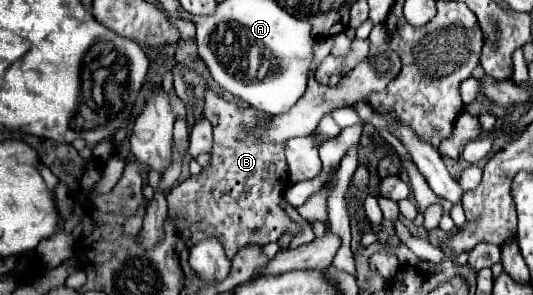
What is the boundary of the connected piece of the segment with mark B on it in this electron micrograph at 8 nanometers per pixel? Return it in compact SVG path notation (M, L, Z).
M206 89L204 117L214 127L214 143L210 151L210 163L200 175L188 177L178 187L172 187L166 195L170 217L182 213L190 221L190 229L178 231L188 247L214 235L222 241L228 259L246 245L268 245L278 241L282 233L300 235L302 227L282 211L282 193L288 189L288 169L284 159L284 145L262 145L258 141L242 139L242 129L264 119L266 113L254 107L238 107L224 101L216 91Z

